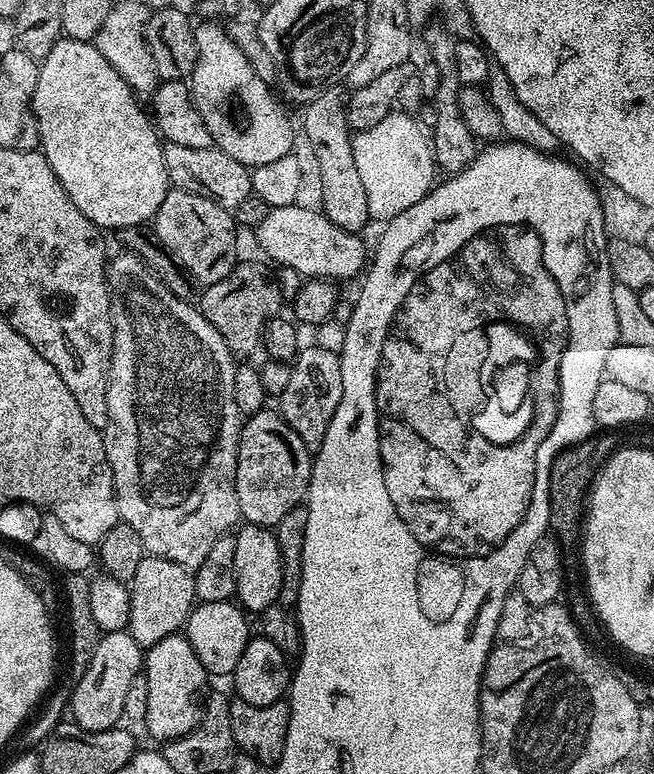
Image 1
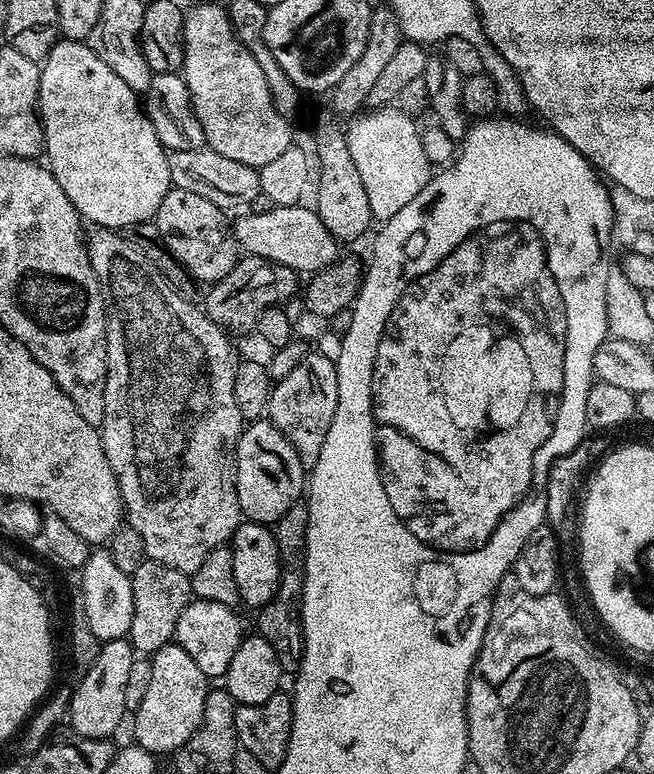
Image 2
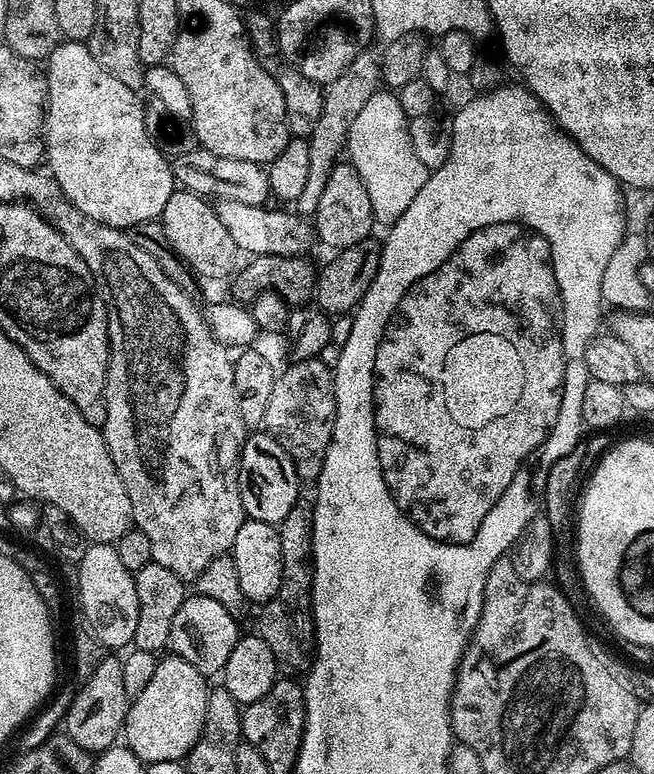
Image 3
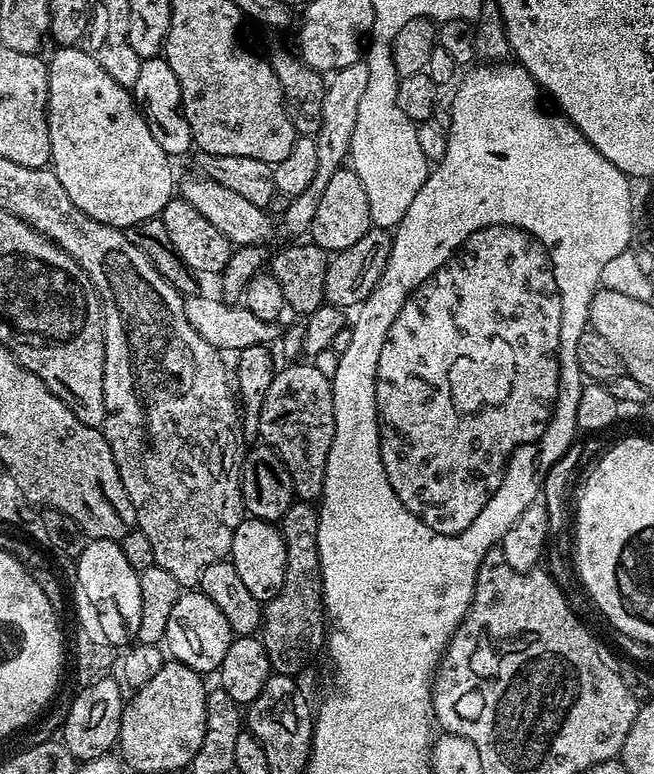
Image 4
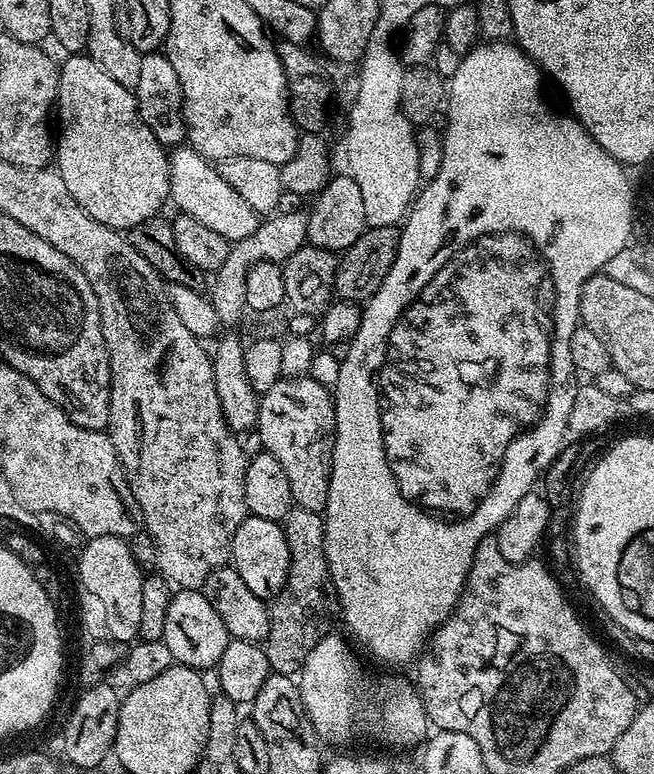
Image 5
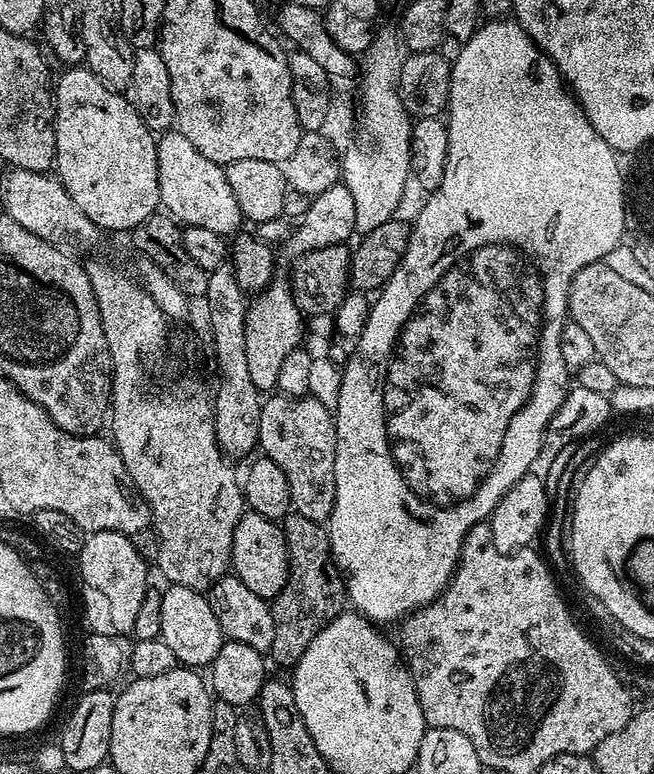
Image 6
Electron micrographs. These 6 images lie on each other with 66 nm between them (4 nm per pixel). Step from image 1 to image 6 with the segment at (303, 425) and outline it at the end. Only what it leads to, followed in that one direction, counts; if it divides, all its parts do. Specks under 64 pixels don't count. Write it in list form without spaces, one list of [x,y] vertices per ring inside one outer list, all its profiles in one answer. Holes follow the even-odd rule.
[[[272,394],[260,405],[259,451],[270,457],[286,474],[286,482],[290,482],[291,511],[300,512],[306,518],[327,521],[334,510],[336,501],[336,483],[334,482],[334,458],[336,457],[336,417],[333,409],[318,402],[311,394],[300,397]]]

